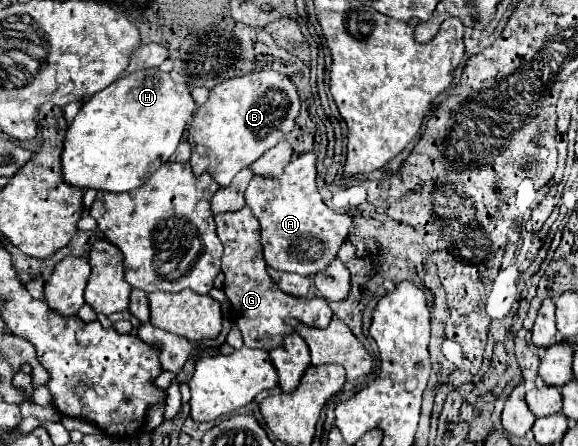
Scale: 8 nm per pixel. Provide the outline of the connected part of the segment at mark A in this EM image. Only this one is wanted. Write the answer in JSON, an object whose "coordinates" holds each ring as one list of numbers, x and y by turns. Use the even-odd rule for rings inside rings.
{"coordinates":[[315,152,301,154,299,158,287,164,281,178,255,176,245,190,245,202,261,224,261,244,265,262,275,270,295,272,301,276,315,276,337,258,339,248,349,238,353,216,337,214,325,206,315,186,315,162]]}

